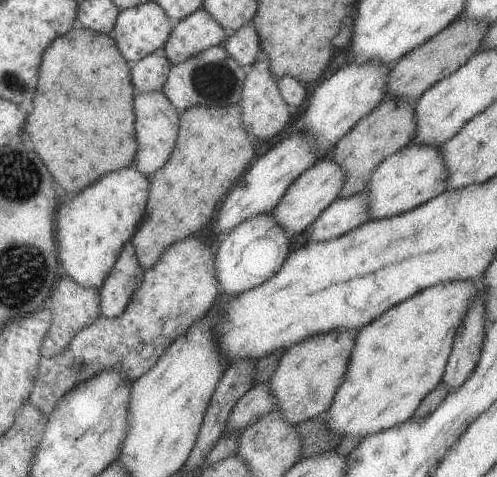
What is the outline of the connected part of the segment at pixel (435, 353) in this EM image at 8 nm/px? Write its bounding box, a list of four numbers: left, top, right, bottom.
[325,280,480,439]

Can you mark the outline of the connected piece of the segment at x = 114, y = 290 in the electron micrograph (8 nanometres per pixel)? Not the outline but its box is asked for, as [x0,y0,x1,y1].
[100,241,144,318]

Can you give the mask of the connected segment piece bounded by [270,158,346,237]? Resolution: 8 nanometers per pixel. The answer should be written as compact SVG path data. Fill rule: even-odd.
M330 158L316 162L314 166L308 168L304 174L298 176L288 189L286 194L282 196L282 200L276 204L276 208L270 212L276 222L284 228L284 232L289 237L299 235L306 231L306 228L326 210L332 202L335 202L340 196L342 184L344 184L344 176L346 172L342 170L342 166L338 166L336 162L332 162Z

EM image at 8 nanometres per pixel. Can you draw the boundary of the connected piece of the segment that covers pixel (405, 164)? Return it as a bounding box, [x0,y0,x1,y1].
[366,143,449,219]

